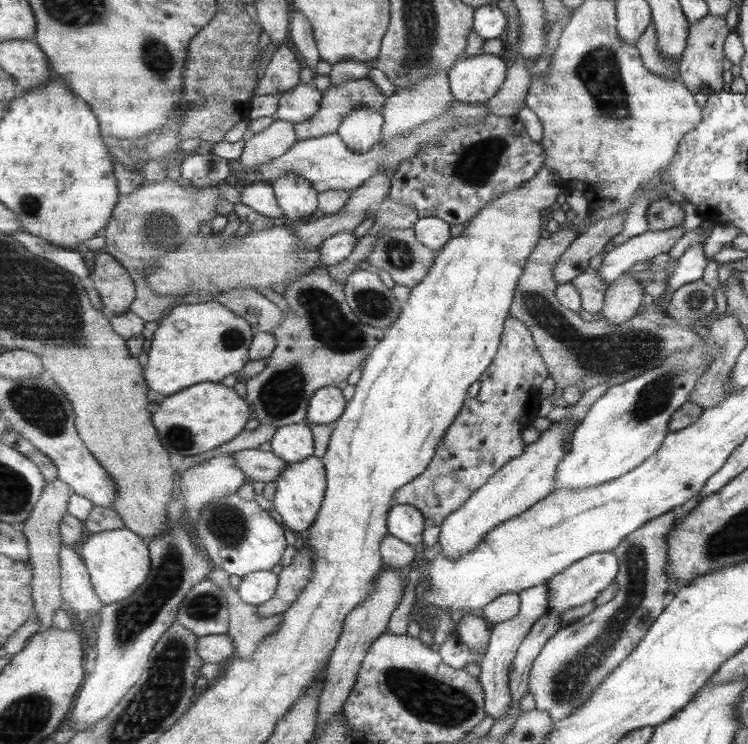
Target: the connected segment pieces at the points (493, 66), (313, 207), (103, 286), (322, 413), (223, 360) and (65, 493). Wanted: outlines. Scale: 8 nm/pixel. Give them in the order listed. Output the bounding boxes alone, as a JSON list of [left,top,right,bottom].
[[450,54,510,103],[270,173,321,222],[92,252,137,318],[307,385,349,424],[145,299,255,398],[21,478,74,632]]

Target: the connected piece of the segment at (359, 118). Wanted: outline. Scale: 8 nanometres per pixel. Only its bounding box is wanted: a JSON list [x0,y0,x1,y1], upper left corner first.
[339,105,385,153]

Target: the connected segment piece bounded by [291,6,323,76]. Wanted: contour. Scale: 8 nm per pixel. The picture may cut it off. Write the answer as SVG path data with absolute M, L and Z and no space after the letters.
M294 6L291 36L296 47L298 47L298 52L302 53L304 61L308 64L308 68L314 70L315 76L317 76L318 64L323 59L321 58L318 44L316 44L316 38L314 38L312 22L310 22L310 18L298 6Z

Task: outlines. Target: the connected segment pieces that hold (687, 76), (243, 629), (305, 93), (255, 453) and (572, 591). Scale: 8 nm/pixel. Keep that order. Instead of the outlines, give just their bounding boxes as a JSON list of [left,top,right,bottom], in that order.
[[679,14,732,95],[209,565,286,660],[277,83,325,125],[236,449,289,481],[546,552,618,614]]

